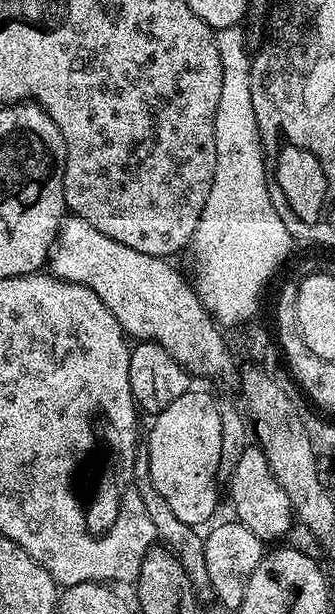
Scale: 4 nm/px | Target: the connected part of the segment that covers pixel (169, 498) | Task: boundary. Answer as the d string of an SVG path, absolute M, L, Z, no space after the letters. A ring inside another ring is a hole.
M191 388L179 400L171 400L153 419L149 430L149 479L171 512L189 526L198 528L217 510L222 425L218 399L205 390Z

